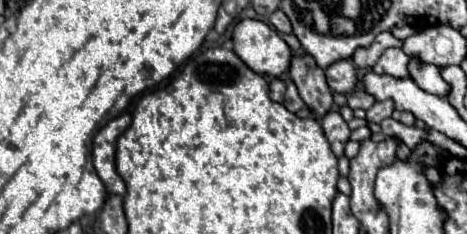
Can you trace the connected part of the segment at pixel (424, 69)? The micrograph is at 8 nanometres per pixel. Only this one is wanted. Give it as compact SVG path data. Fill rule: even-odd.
M416 58L410 60L410 76L414 82L418 82L418 86L430 94L438 94L438 96L446 96L450 92L450 86L442 80L438 66L432 64L420 64Z

